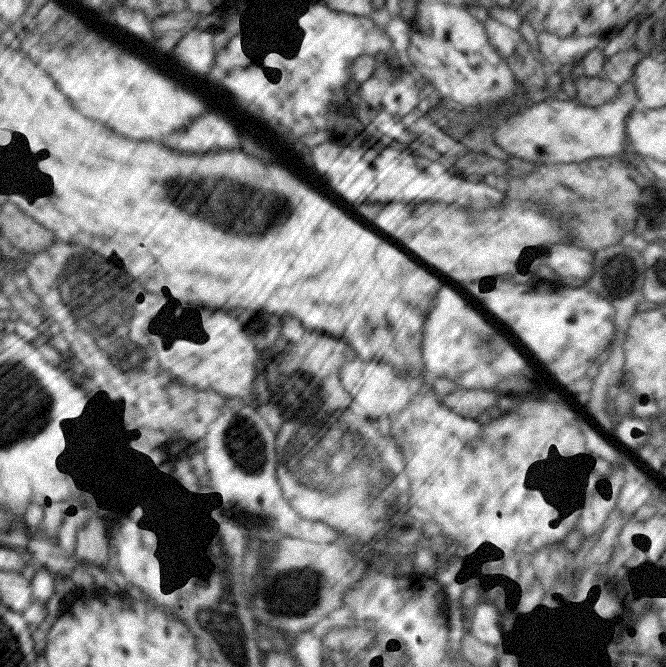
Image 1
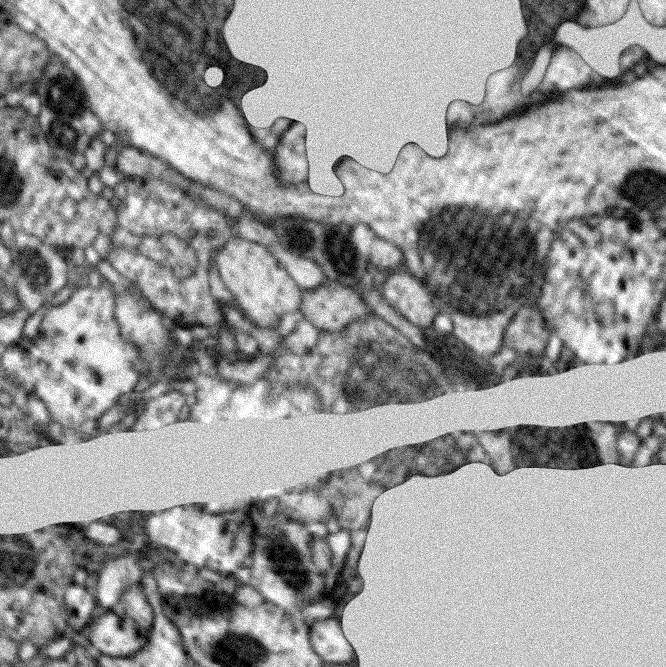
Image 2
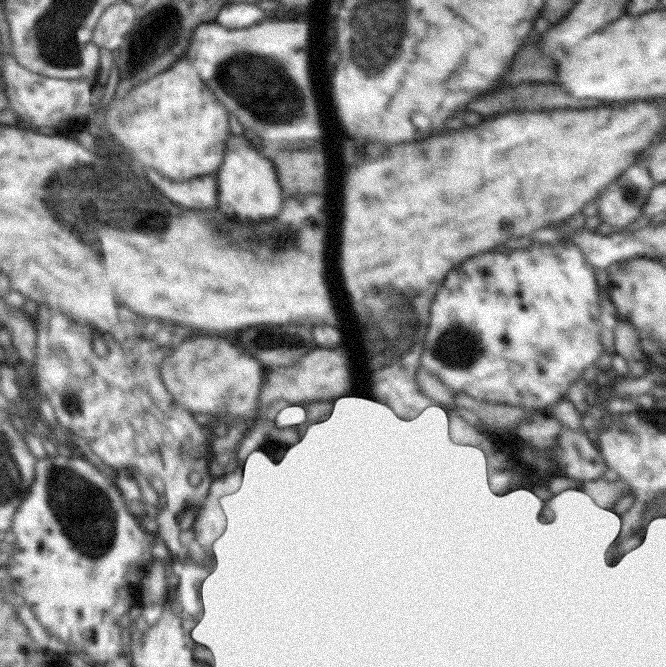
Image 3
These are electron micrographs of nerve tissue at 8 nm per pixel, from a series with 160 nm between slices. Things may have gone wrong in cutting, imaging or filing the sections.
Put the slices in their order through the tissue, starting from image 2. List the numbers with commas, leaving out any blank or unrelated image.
2, 3, 1

